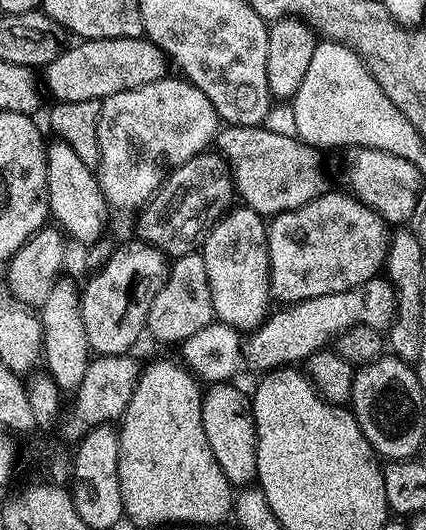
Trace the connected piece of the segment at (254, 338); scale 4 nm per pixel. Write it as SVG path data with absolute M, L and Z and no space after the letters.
M375 277L356 285L352 289L344 289L344 293L328 293L324 297L301 299L298 303L283 306L267 315L258 330L251 332L246 343L246 355L259 367L259 372L273 371L276 367L301 364L312 353L323 350L326 343L337 340L339 335L349 327L368 325L372 329L386 333L394 323L394 312L398 310L398 296L393 283L386 277Z

